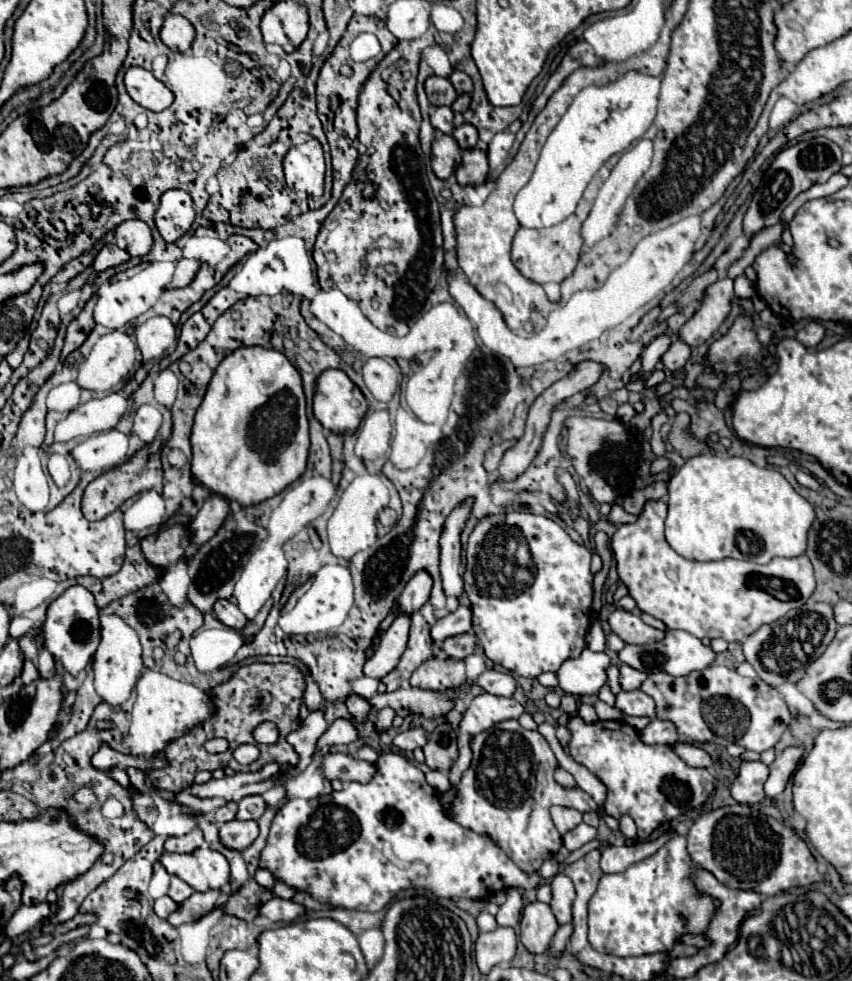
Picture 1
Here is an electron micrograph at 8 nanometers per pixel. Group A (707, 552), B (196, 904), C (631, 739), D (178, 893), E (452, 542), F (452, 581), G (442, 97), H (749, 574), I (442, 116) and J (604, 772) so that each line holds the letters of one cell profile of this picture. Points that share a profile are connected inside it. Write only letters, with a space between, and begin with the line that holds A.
A
B
C J
D
E F
G
H
I

